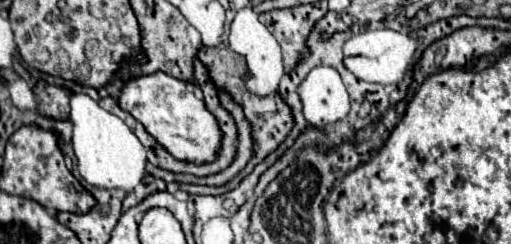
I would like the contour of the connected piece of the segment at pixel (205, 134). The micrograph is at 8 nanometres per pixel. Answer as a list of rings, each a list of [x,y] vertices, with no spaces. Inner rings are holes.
[[[162,71],[130,79],[118,99],[120,107],[128,111],[144,129],[156,139],[156,143],[178,161],[190,161],[196,165],[212,163],[218,159],[222,147],[222,129],[216,117],[206,109],[202,97],[198,97],[186,81],[174,79]]]

